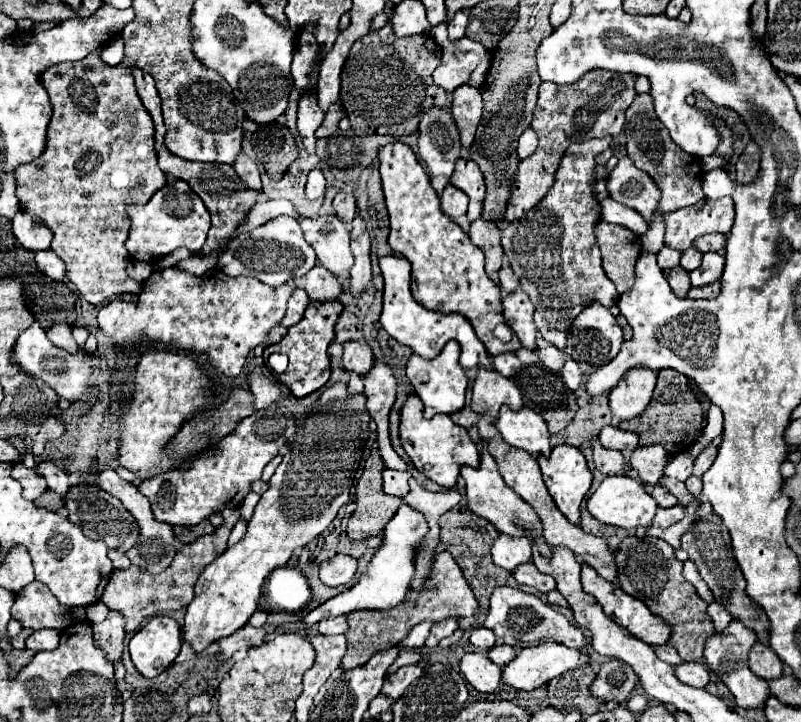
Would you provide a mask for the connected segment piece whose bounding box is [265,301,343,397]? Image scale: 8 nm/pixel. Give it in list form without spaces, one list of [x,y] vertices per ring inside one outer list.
[[[311,301],[303,319],[293,325],[287,335],[275,343],[269,345],[265,351],[267,353],[285,353],[289,357],[289,365],[285,369],[285,373],[273,373],[277,381],[281,381],[283,385],[287,385],[291,389],[291,393],[295,397],[305,397],[317,389],[321,389],[327,379],[329,379],[329,355],[327,355],[327,345],[333,341],[333,327],[335,321],[341,313],[343,305],[339,301],[327,301],[327,303],[319,303],[319,301]]]

